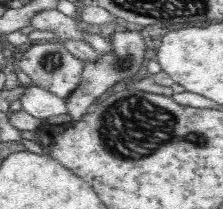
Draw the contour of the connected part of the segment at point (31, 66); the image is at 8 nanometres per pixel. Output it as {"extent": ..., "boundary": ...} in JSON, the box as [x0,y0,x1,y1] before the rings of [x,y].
{"extent":[16,40,84,98],"boundary":[[[62,40],[31,46],[16,66],[32,79],[34,86],[45,89],[59,98],[68,98],[77,90],[84,69],[84,64],[69,53]]]}

